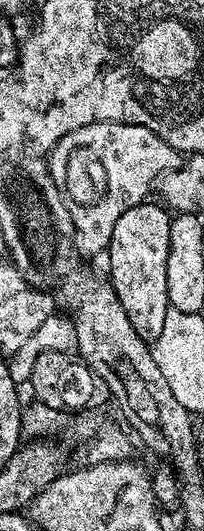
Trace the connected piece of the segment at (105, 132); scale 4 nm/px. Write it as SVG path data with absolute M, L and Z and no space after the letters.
M107 120L67 132L58 147L63 148L62 183L74 205L71 221L75 224L77 248L87 258L107 251L117 218L121 218L125 210L133 210L133 206L144 203L150 192L152 195L156 181L181 163L181 153L153 134L153 130L136 124L111 124Z

